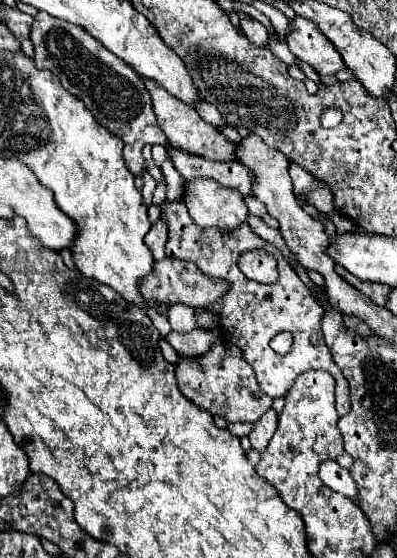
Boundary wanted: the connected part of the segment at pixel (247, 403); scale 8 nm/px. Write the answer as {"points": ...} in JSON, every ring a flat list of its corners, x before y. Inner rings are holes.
{"points":[[214,343,208,355,194,357,192,361,180,359,176,365,176,377,180,391,196,405,202,405,212,415,220,415,230,423,254,423,270,407,272,399,260,393,256,377,252,377,250,365,240,357,240,349,226,343]]}

